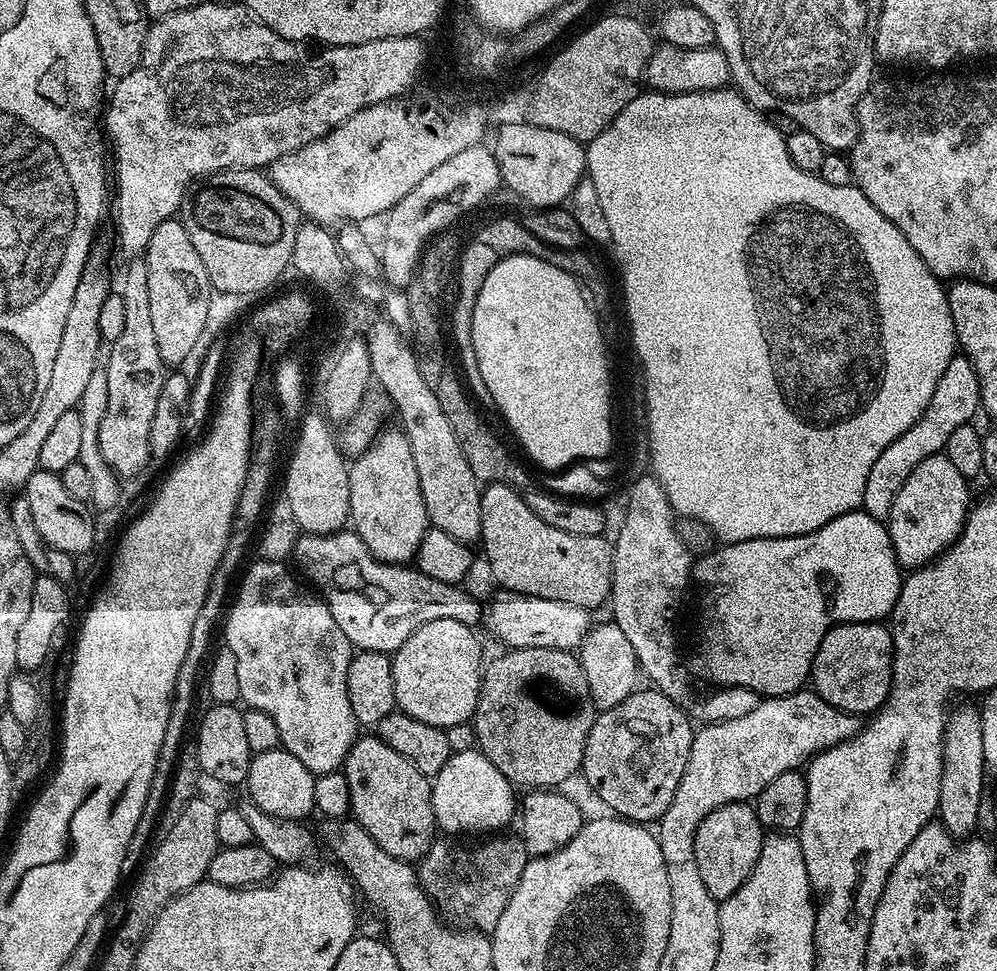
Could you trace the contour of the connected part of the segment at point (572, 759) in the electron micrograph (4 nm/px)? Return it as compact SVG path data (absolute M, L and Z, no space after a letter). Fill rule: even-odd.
M513 648L511 650L501 651L501 656L497 660L487 661L486 667L482 672L480 682L480 701L476 707L476 715L474 717L474 727L476 730L476 742L479 751L483 752L486 759L494 762L494 766L498 766L498 770L503 774L513 786L520 784L528 784L529 789L544 790L549 786L560 786L563 780L568 780L572 775L581 771L584 763L584 751L586 750L586 738L590 734L590 730L594 726L598 715L596 703L590 698L590 686L586 682L586 674L580 665L579 655L573 654L571 651L563 652L557 648Z

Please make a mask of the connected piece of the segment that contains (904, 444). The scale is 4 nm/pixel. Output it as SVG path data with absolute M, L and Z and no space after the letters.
M957 354L953 356L950 366L946 366L946 374L938 378L934 395L918 422L914 422L906 434L894 438L894 442L890 442L890 446L878 454L874 466L870 466L870 474L866 478L866 494L862 494L862 511L870 514L870 518L887 521L894 506L894 498L898 498L898 490L906 486L906 478L914 474L914 466L918 466L918 462L926 462L926 458L941 455L954 430L958 430L958 426L973 423L977 419L976 411L979 413L981 408L978 374L967 356Z

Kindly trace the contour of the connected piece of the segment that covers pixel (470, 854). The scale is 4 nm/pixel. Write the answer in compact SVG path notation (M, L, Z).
M496 834L491 838L481 839L484 841L477 848L459 848L456 844L433 843L432 849L418 864L420 886L429 901L442 912L444 908L443 915L445 917L453 916L456 920L465 920L468 923L465 925L485 934L492 933L498 926L498 918L502 918L502 910L506 910L508 899L511 898L512 891L518 886L518 882L522 878L522 870L528 865L530 859L526 846L519 835L500 835L504 834Z

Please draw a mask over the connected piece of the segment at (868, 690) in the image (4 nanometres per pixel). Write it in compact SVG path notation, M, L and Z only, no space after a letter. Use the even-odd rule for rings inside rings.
M880 622L834 624L812 660L810 684L816 695L843 712L872 714L883 708L892 688L891 631Z

